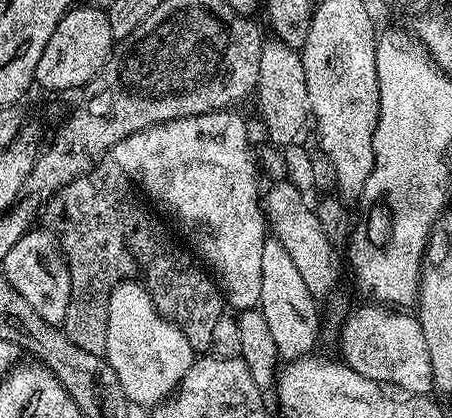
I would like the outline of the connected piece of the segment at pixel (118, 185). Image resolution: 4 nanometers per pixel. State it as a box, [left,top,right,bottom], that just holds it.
[43,159,223,354]

